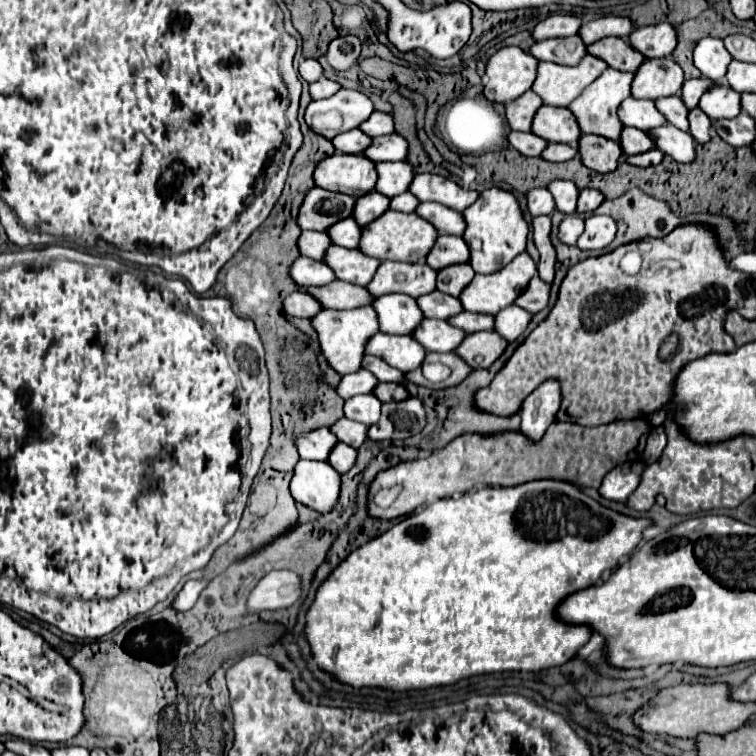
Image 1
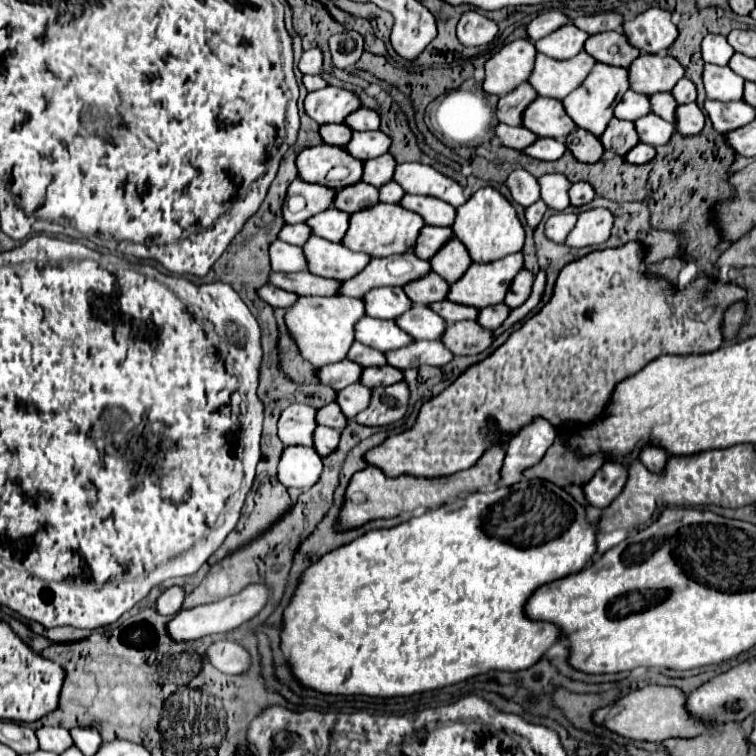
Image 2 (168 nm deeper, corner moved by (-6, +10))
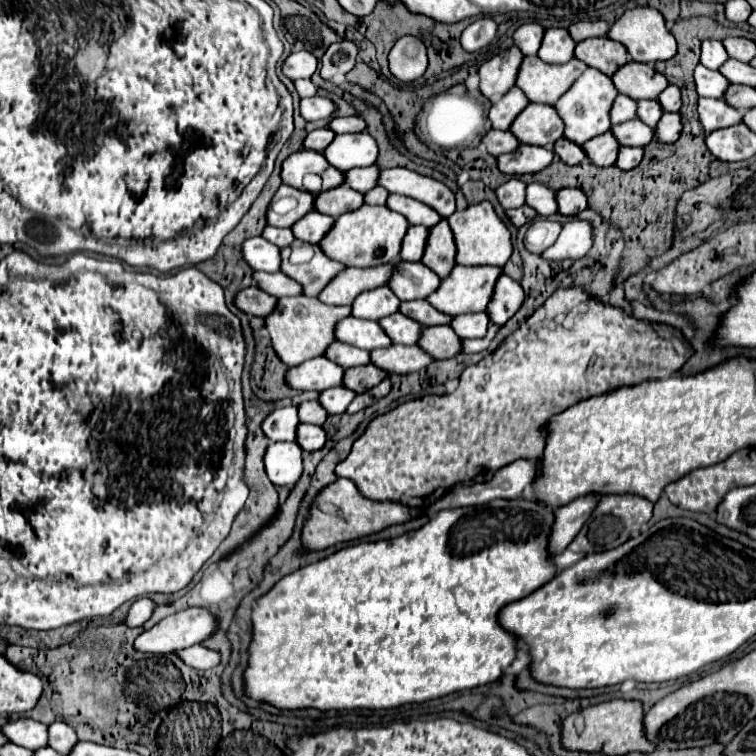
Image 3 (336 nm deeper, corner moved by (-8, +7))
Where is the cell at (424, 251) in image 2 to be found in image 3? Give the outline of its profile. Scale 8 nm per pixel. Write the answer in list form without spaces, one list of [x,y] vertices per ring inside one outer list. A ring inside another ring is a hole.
[[[409,227],[405,239],[403,239],[403,247],[401,247],[401,259],[403,261],[421,261],[423,251],[425,251],[425,243],[427,243],[427,235],[429,229],[427,227]]]

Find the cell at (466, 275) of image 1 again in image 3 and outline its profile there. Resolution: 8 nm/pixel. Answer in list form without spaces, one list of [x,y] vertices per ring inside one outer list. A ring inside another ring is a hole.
[[[443,219],[441,223],[429,229],[427,249],[421,263],[427,265],[431,271],[435,271],[441,279],[445,279],[457,265],[455,255],[457,255],[457,247],[455,247],[453,233],[449,223]]]

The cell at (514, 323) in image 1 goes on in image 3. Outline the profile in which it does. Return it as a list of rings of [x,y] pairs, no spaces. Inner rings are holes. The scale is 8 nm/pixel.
[[[485,311],[481,313],[471,313],[471,315],[457,315],[451,321],[451,327],[461,339],[475,339],[475,337],[485,337],[487,329],[491,325],[491,319]]]

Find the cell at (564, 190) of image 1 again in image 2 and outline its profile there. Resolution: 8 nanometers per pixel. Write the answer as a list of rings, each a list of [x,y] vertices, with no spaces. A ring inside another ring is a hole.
[[[545,174],[539,178],[539,190],[541,190],[541,200],[547,204],[547,208],[553,210],[567,210],[569,208],[569,180],[565,176],[557,174]]]

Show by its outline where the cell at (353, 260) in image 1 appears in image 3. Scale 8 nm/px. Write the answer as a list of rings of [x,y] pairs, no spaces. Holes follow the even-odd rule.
[[[285,247],[281,249],[281,257],[283,257],[283,263],[281,263],[281,271],[285,275],[289,275],[291,279],[299,281],[303,285],[303,295],[307,297],[317,297],[319,291],[323,291],[323,287],[335,279],[335,275],[339,275],[339,271],[345,269],[343,263],[327,257],[321,247],[315,247],[315,257],[307,263],[301,263],[301,265],[293,265],[289,261],[289,255],[291,255],[291,247]]]

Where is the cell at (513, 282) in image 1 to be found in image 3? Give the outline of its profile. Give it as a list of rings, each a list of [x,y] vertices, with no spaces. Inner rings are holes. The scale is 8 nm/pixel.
[[[457,265],[449,277],[445,277],[435,293],[427,301],[447,315],[479,313],[487,309],[491,291],[495,291],[495,279],[503,269],[499,267],[463,267]]]

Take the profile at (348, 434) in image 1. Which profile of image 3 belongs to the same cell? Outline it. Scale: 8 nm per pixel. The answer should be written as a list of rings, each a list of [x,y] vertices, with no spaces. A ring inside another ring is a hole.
[[[303,401],[299,405],[299,419],[301,423],[311,423],[311,425],[323,425],[327,421],[327,411],[319,401]]]

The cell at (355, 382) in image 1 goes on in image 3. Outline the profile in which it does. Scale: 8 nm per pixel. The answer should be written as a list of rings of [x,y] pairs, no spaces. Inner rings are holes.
[[[315,357],[287,371],[287,383],[297,391],[325,391],[343,385],[345,369],[327,357]]]

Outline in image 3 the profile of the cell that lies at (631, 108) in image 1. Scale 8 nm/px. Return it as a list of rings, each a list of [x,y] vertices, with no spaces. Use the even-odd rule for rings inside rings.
[[[619,95],[613,103],[613,109],[611,109],[611,123],[613,125],[619,125],[619,123],[625,123],[627,119],[635,119],[635,109],[637,109],[637,101],[627,97],[627,95]],[[621,117],[627,117],[621,121]]]

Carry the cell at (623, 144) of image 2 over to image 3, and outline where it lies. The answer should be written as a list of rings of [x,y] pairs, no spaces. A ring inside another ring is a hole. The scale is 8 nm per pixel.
[[[611,131],[587,141],[581,145],[587,153],[587,157],[599,165],[599,167],[609,167],[609,165],[615,165],[617,161],[617,155],[619,155],[619,141],[615,139],[615,135],[611,135]]]

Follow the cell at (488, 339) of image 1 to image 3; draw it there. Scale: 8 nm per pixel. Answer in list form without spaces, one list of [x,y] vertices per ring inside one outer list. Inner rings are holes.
[[[437,325],[423,329],[423,335],[419,339],[419,347],[423,347],[429,355],[435,359],[449,359],[461,353],[463,341],[459,341],[459,335],[455,335],[451,325]]]

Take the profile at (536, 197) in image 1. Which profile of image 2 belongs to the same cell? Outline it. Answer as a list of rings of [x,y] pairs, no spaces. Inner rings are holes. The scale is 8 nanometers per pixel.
[[[513,170],[507,176],[507,188],[511,192],[511,198],[521,204],[521,206],[529,206],[533,202],[539,200],[539,188],[537,188],[537,178],[531,176],[525,170]]]

